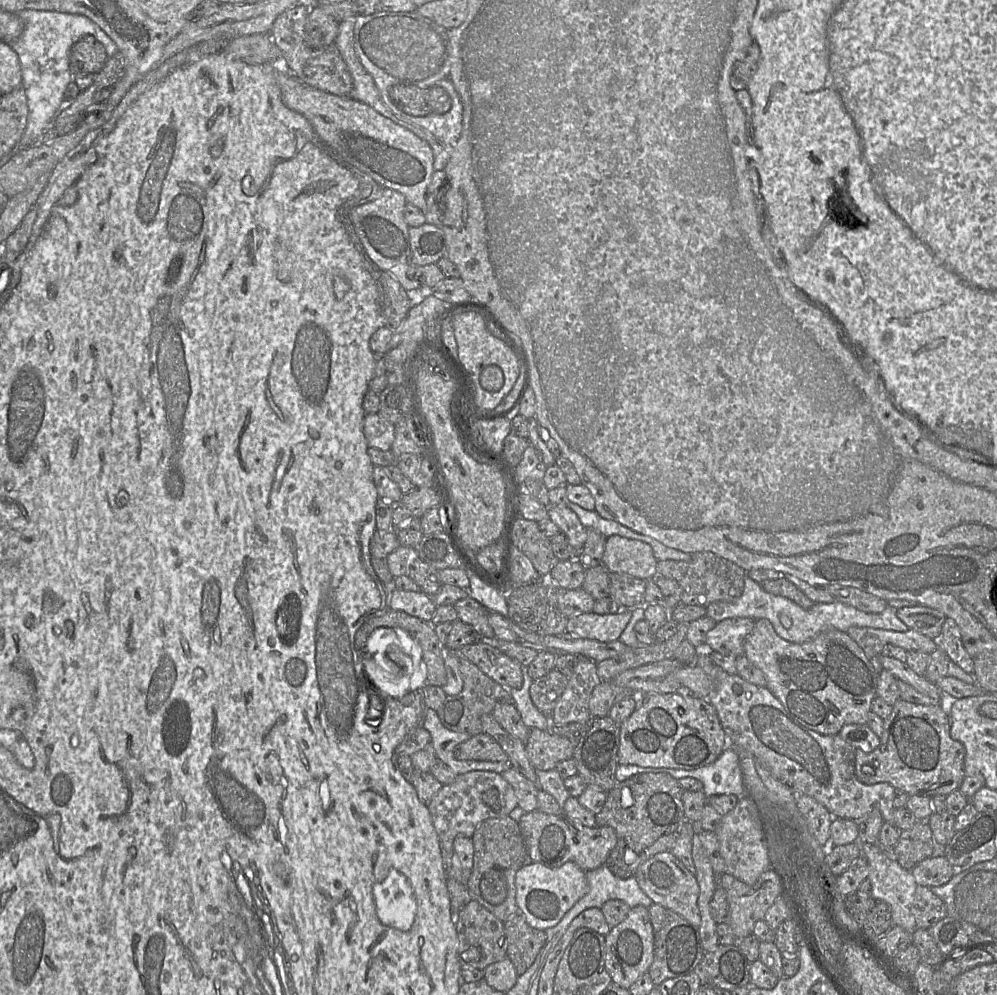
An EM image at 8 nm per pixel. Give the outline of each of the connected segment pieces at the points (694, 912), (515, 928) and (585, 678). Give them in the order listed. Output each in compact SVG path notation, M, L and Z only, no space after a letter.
M670 851L657 853L646 860L638 868L635 877L640 888L653 903L674 911L696 927L700 926L701 917L698 908L699 885L696 876Z
M519 912L504 922L507 958L522 975L546 943L546 931L530 926Z
M580 658L550 716L551 725L589 724L592 720L589 700L601 681L597 663L588 658Z

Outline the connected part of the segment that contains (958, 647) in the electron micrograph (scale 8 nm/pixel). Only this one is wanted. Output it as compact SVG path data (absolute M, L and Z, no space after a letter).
M946 617L942 633L936 642L937 648L942 649L952 662L965 672L973 674L973 660L963 645L960 628L953 619Z

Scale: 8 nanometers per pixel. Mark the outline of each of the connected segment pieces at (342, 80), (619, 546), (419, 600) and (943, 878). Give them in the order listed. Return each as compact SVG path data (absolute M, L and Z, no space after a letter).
M300 3L283 12L275 20L270 35L280 49L289 71L309 86L340 97L350 97L353 78L335 42L319 49L305 42L305 26L311 12L307 3Z
M612 535L606 538L602 564L610 573L649 580L657 577L657 559L643 541Z
M389 588L388 607L406 612L425 622L431 622L437 607L433 597L422 591L414 592Z
M944 855L925 858L911 872L917 885L926 887L941 886L954 876L954 869Z

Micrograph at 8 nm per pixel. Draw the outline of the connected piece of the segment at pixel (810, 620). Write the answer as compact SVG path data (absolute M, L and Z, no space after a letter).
M748 574L744 578L744 591L738 600L727 602L713 602L707 608L707 616L717 623L729 618L750 618L753 620L768 619L775 632L784 640L802 644L814 639L821 632L828 629L836 629L846 632L851 627L870 627L876 629L905 632L909 628L896 614L898 608L918 605L908 600L890 600L887 607L881 613L866 613L840 602L814 603L809 609L804 609L788 598L766 592L759 583L751 579Z

